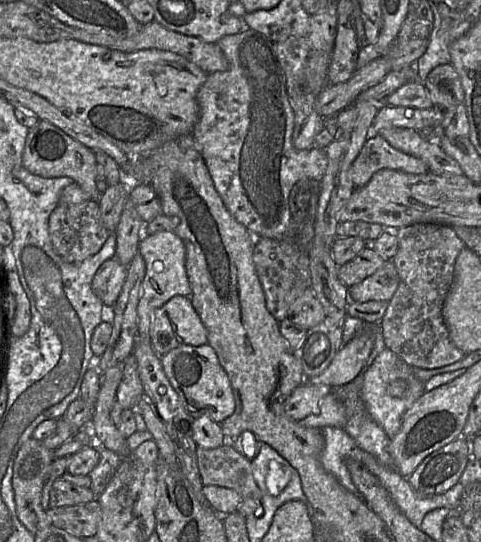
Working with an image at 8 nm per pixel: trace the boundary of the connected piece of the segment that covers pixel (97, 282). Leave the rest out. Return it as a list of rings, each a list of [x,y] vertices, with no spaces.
[[[113,257],[103,262],[96,271],[92,280],[92,289],[105,305],[113,306],[120,295],[126,277],[127,266]]]

